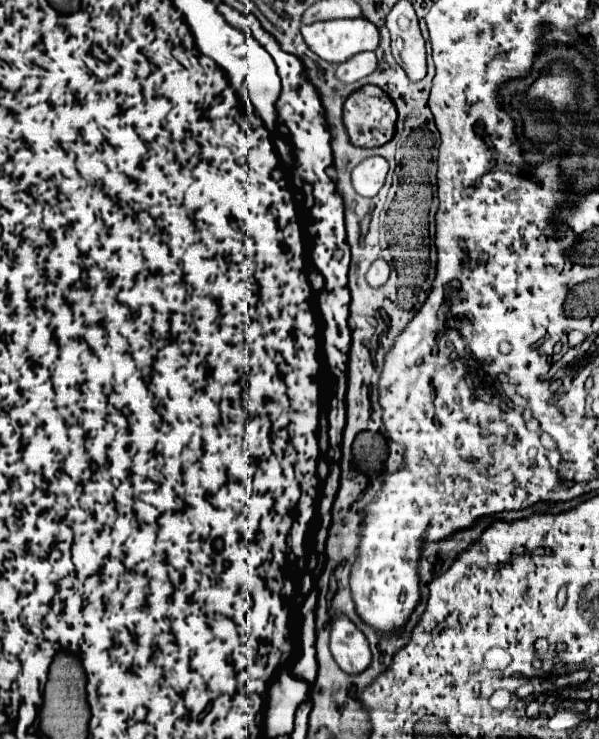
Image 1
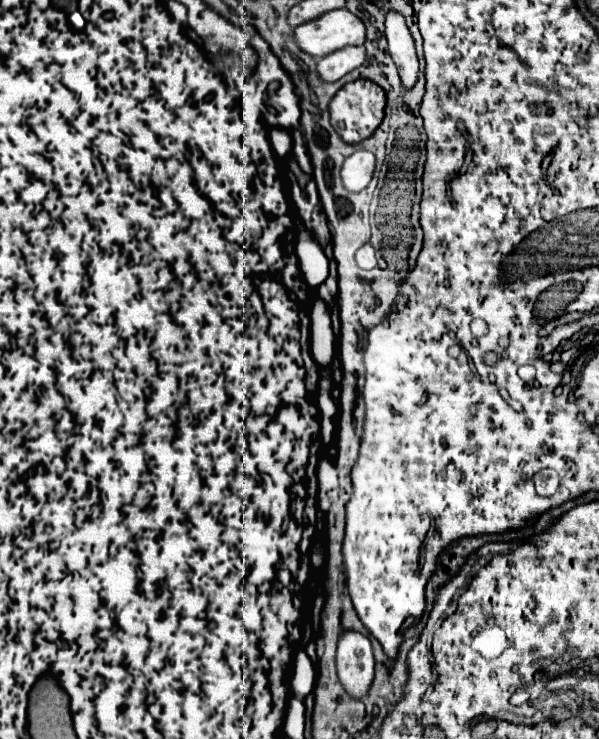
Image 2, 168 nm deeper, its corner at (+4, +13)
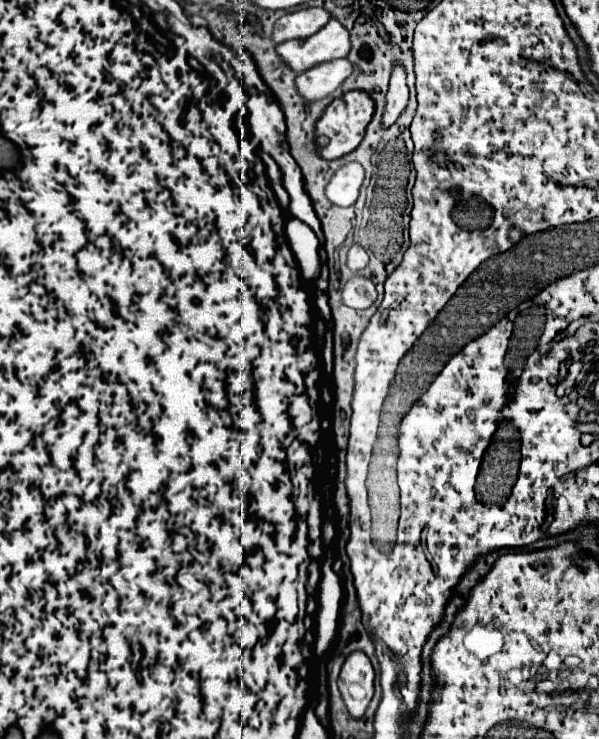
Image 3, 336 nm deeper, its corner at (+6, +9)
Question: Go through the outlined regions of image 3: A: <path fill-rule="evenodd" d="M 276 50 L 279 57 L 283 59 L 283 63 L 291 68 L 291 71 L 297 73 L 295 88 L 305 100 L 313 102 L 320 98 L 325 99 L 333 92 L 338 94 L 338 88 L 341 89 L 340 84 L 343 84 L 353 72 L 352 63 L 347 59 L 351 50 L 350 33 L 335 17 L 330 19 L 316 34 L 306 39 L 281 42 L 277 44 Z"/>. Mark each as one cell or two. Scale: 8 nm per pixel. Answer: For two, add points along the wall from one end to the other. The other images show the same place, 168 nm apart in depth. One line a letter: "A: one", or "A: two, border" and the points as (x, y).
A: two, border (346, 58), (337, 57), (330, 59), (297, 74)

